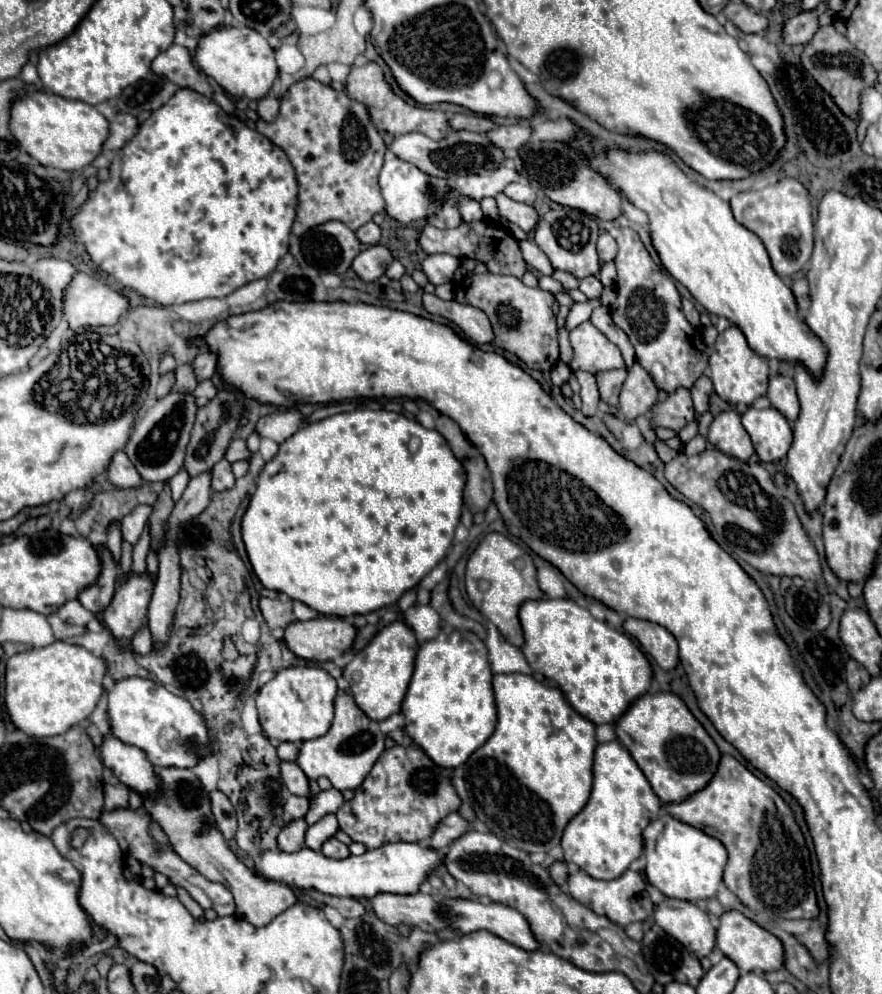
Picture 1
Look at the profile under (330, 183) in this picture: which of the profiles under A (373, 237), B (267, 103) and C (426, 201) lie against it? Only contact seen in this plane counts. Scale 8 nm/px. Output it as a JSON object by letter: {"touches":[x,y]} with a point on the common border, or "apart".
{"A":{"touches":[362,224]},"B":{"touches":[274,117]},"C":{"touches":[379,186]}}

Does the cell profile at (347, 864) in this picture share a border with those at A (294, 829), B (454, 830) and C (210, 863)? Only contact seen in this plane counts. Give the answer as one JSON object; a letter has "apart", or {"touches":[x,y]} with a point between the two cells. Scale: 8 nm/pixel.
{"A":{"touches":[291,852]},"B":{"touches":[432,848]},"C":{"touches":[274,880]}}

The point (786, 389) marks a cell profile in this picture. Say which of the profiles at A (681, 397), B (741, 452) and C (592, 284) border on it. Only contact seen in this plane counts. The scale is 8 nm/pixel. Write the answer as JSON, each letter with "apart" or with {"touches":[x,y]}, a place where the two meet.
{"A":"apart","B":"apart","C":"apart"}

